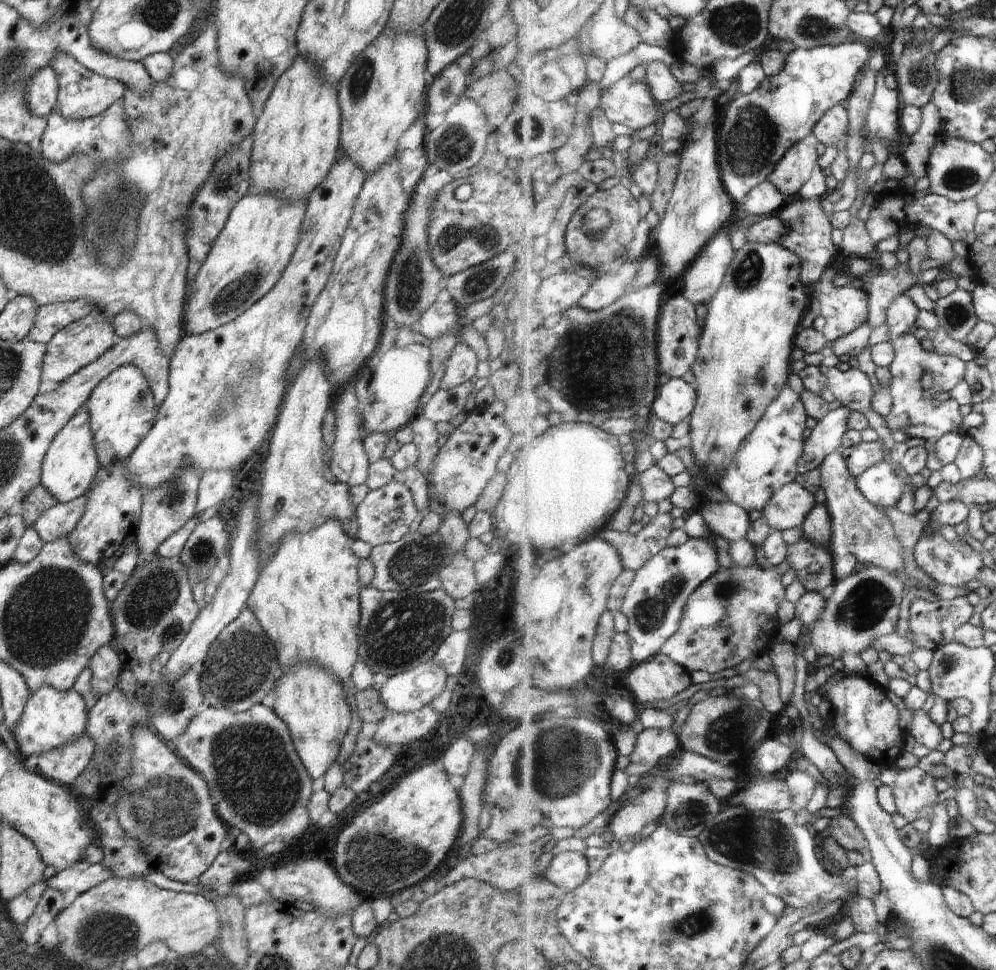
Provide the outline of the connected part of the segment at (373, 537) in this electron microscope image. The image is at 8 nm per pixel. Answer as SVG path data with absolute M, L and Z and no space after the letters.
M392 481L387 486L368 492L355 508L355 516L358 521L358 539L374 547L397 542L408 534L410 525L418 516L418 509L410 490L404 484Z

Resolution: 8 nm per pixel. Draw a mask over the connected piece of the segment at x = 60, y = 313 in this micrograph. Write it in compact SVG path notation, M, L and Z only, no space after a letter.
M76 300L76 302L56 303L52 305L40 305L34 316L34 324L28 332L28 340L36 343L48 343L56 332L63 330L68 324L97 312L96 306L88 300Z

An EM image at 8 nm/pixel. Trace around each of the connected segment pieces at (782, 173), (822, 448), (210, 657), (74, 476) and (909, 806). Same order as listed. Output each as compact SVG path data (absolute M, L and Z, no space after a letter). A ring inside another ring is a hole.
M804 138L796 142L780 160L776 170L769 179L787 195L789 201L799 195L802 186L810 178L814 168L819 166L816 138Z
M842 406L837 410L830 410L826 418L818 421L804 448L805 454L800 460L799 474L818 470L828 456L842 450L844 436L851 430L848 425L850 414L850 408Z
M247 607L212 642L204 660L204 670L200 676L200 692L205 705L212 708L226 708L236 713L262 703L283 674L276 646Z
M83 405L52 440L48 452L42 460L41 486L44 486L58 500L58 503L71 502L88 491L94 476L96 476L98 466L94 434L92 434L92 428L90 427L90 414Z
M921 767L900 769L893 786L897 811L909 823L916 822L928 806L936 806L940 794L936 790L936 780Z

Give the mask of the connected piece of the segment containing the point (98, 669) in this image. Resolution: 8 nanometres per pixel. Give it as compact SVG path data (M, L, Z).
M100 646L89 663L92 670L92 690L96 696L106 696L118 687L123 670L118 654L109 646Z

